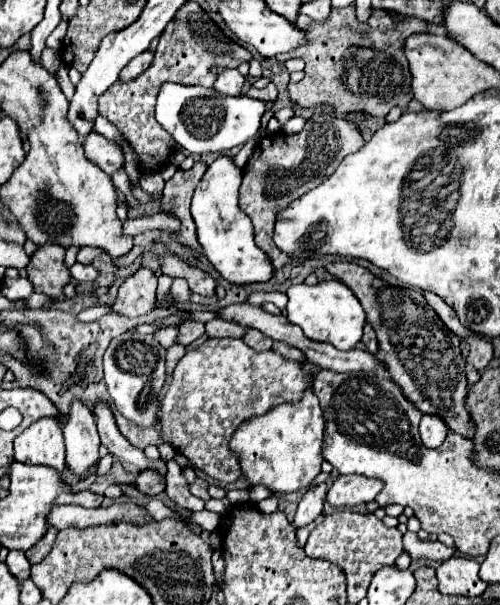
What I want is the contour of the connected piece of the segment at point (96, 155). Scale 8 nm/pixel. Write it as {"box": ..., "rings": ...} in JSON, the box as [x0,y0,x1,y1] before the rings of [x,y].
{"box":[84,132,124,176],"rings":[[[90,132],[90,136],[86,136],[84,150],[86,150],[86,158],[90,162],[94,162],[98,168],[102,168],[110,176],[124,168],[122,148],[116,142],[104,138],[98,132]]]}

